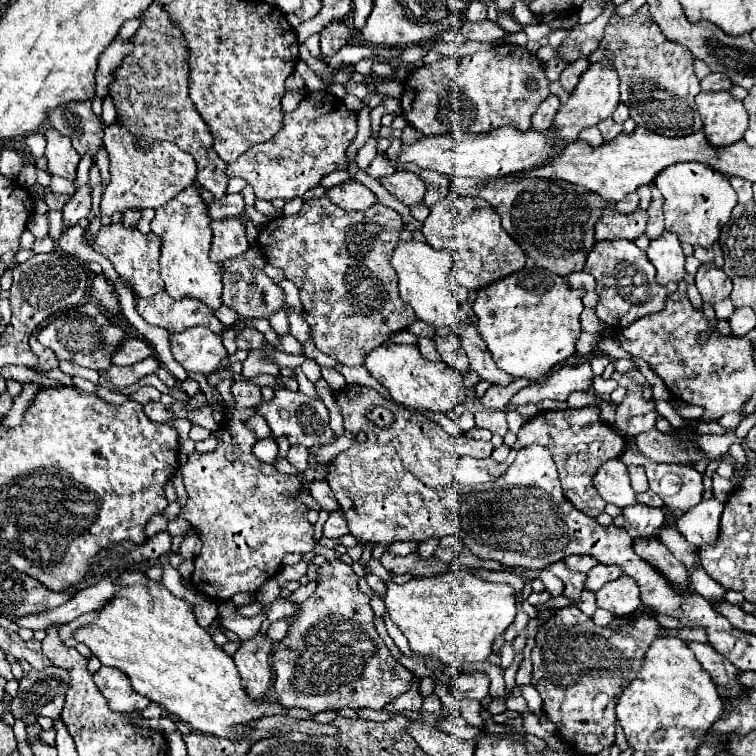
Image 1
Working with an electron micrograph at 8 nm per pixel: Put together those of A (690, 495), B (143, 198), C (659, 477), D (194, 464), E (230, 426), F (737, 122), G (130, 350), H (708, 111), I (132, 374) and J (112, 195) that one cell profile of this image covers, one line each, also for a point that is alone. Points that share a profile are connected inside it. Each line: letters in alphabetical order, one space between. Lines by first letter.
A C
B J
D E
F H
G
I

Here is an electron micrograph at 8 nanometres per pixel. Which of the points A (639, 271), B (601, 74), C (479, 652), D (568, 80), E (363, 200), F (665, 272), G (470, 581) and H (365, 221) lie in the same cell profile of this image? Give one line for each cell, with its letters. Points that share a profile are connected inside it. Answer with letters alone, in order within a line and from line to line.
A
B
C G
D
E
F
H

